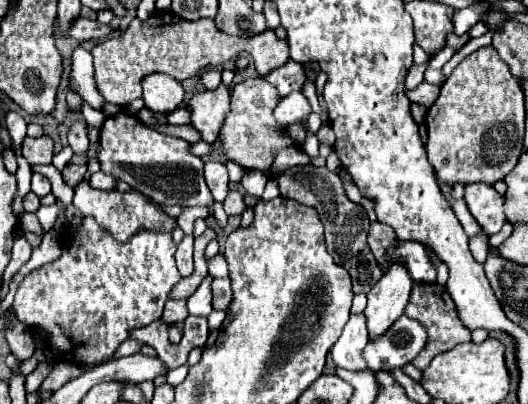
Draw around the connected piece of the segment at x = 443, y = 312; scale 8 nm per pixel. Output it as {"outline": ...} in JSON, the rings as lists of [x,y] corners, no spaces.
{"outline":[[[416,282],[416,284],[414,284],[414,290],[412,290],[412,294],[410,294],[410,302],[408,302],[408,306],[406,306],[406,316],[418,320],[418,322],[426,328],[426,332],[428,332],[426,348],[412,360],[412,364],[414,364],[418,370],[426,370],[426,366],[432,362],[432,358],[434,358],[436,354],[442,354],[442,352],[450,350],[452,346],[470,340],[470,330],[468,330],[468,328],[462,324],[462,320],[458,318],[454,300],[450,298],[450,294],[448,294],[446,288],[432,288],[432,286],[426,286],[426,284]]]}

